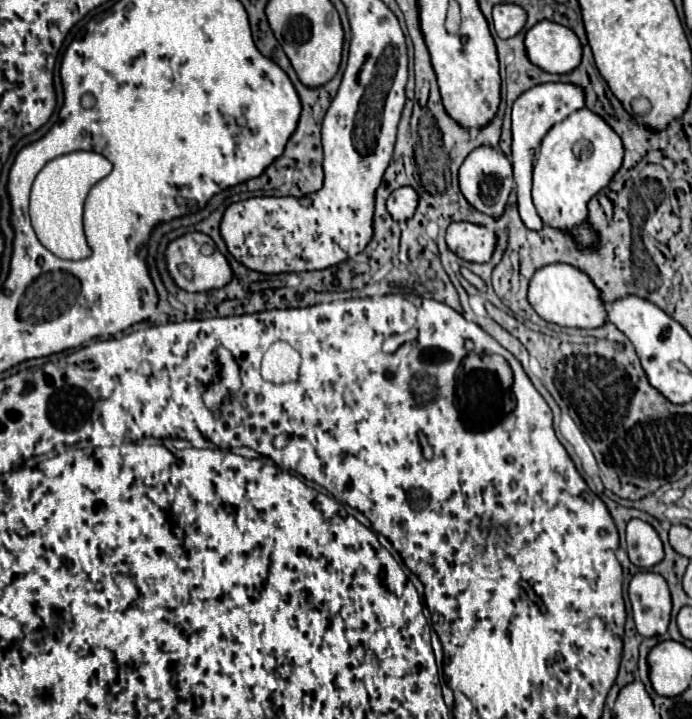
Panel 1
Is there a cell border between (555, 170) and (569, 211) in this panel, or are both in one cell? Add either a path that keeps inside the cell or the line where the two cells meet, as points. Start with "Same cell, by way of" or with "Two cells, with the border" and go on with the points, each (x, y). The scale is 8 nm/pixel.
Same cell, by way of (563, 189)

